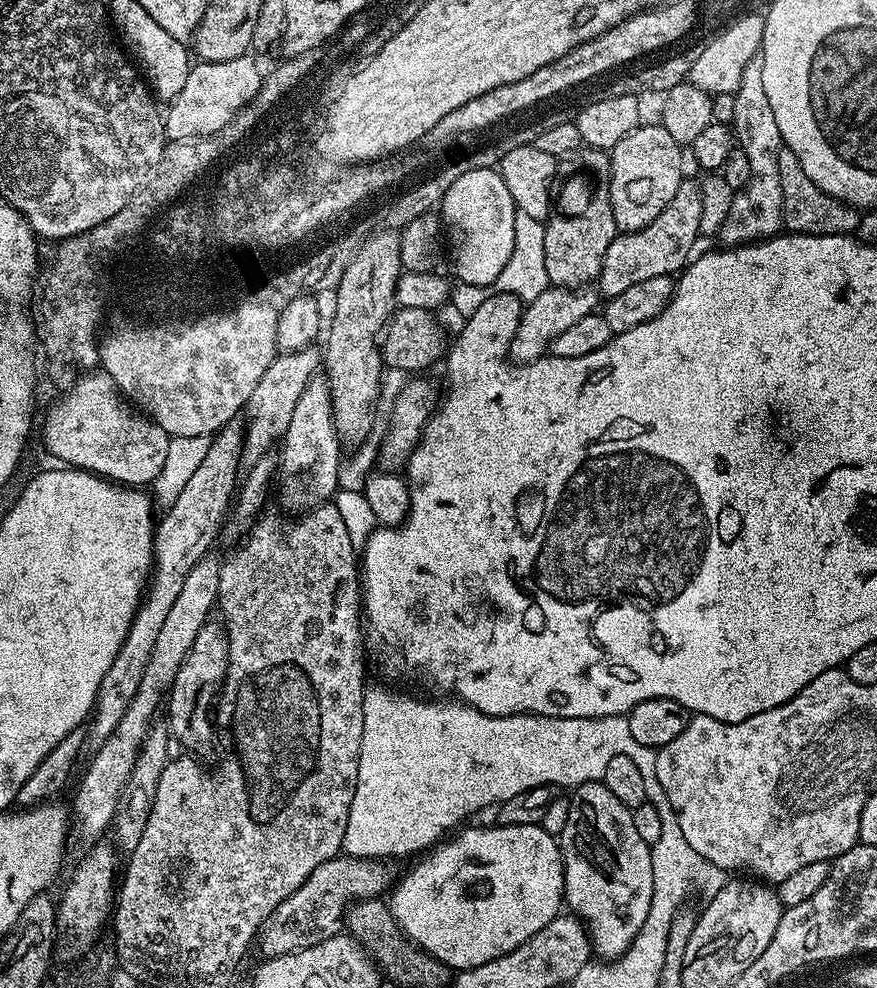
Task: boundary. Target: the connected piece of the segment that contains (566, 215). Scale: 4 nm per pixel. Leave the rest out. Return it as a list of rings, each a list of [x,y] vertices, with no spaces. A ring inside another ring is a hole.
[[[584,150],[572,161],[572,173],[564,181],[559,181],[554,196],[554,211],[544,224],[545,262],[549,285],[578,289],[591,285],[599,277],[606,250],[618,235],[618,229],[610,206],[608,183],[612,161],[609,153]]]

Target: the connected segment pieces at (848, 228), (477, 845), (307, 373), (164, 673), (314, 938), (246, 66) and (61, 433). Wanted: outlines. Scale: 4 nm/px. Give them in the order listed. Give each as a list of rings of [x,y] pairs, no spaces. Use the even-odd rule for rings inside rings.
[[[781,147],[776,154],[778,174],[782,182],[782,198],[784,199],[783,227],[789,233],[802,236],[843,236],[855,233],[859,225],[861,213],[851,204],[844,204],[833,196],[827,196],[810,178],[806,178],[806,170],[802,170],[802,162],[794,158],[794,150]]]
[[[502,824],[491,827],[468,828],[461,836],[454,837],[449,844],[441,843],[435,849],[437,852],[433,854],[432,860],[422,861],[413,872],[406,873],[401,880],[399,877],[390,892],[390,897],[392,896],[392,900],[390,899],[392,913],[398,922],[398,926],[402,931],[407,932],[408,939],[413,944],[417,944],[422,951],[429,952],[434,958],[441,960],[442,963],[448,965],[449,969],[452,970],[482,966],[486,962],[494,962],[494,958],[502,958],[507,952],[522,946],[522,942],[526,942],[531,936],[538,934],[538,930],[542,930],[542,926],[546,926],[555,916],[561,915],[562,912],[564,860],[560,857],[560,846],[557,837],[551,836],[539,824],[531,824],[530,826],[506,826]]]
[[[309,346],[300,348],[296,352],[285,352],[277,355],[271,366],[262,374],[258,386],[254,386],[254,394],[250,394],[246,405],[246,427],[244,429],[244,454],[243,463],[250,466],[254,461],[260,460],[269,451],[268,447],[272,443],[279,441],[284,432],[290,426],[290,418],[294,418],[294,410],[298,408],[298,398],[302,398],[302,390],[306,390],[308,383],[317,375],[318,369],[322,364],[322,356],[319,351],[315,352],[315,347]]]
[[[207,559],[203,566],[194,568],[182,586],[182,594],[178,594],[178,602],[170,606],[170,614],[166,614],[166,622],[162,622],[162,630],[158,632],[158,642],[146,662],[146,670],[140,679],[134,698],[126,706],[118,726],[112,734],[104,739],[100,748],[92,756],[88,770],[76,790],[76,797],[70,803],[70,812],[74,817],[74,832],[87,842],[101,839],[104,831],[109,831],[116,816],[116,809],[124,795],[124,787],[128,784],[130,774],[134,770],[134,762],[138,758],[140,748],[153,727],[152,715],[160,704],[167,688],[171,689],[176,682],[176,675],[182,662],[188,657],[188,651],[194,646],[194,638],[198,638],[200,628],[209,619],[208,611],[214,608],[220,590],[219,559]]]
[[[343,854],[322,862],[314,874],[310,874],[310,878],[306,878],[306,882],[302,882],[302,886],[298,886],[298,890],[294,890],[294,894],[282,901],[268,917],[258,936],[261,957],[290,954],[341,935],[346,913],[357,900],[375,900],[393,887],[394,875],[384,864],[387,863],[380,858],[360,860]]]
[[[245,54],[226,62],[196,62],[188,69],[182,94],[170,101],[166,108],[166,136],[169,141],[193,140],[214,135],[226,122],[239,114],[259,90],[262,69]]]
[[[88,370],[84,374],[85,376],[65,394],[64,400],[47,411],[44,420],[43,447],[48,447],[49,454],[56,459],[53,461],[61,465],[95,472],[97,476],[103,476],[105,480],[125,486],[151,485],[166,460],[168,432],[162,430],[162,426],[158,426],[147,416],[134,410],[133,405],[125,399],[107,372]]]

